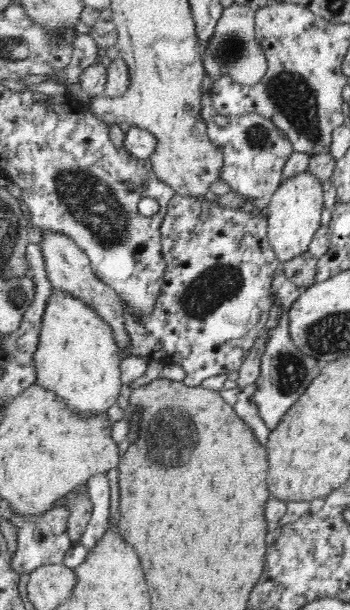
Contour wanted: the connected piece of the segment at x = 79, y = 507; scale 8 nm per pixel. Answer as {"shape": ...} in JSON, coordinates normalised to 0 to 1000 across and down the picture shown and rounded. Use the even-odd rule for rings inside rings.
{"shape":[[[249,803],[171,816],[163,830],[186,831],[197,838],[194,874],[209,892],[220,890],[266,839],[266,825]]]}

